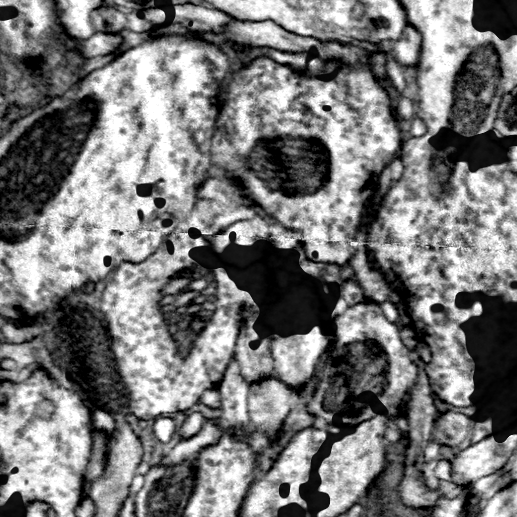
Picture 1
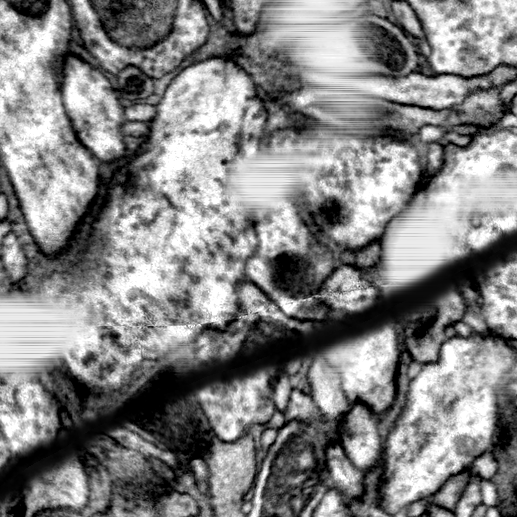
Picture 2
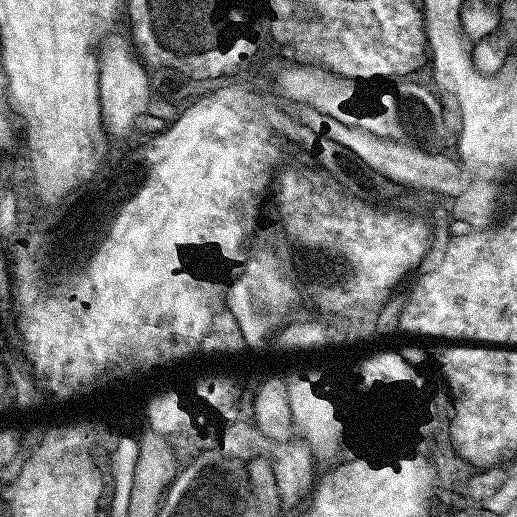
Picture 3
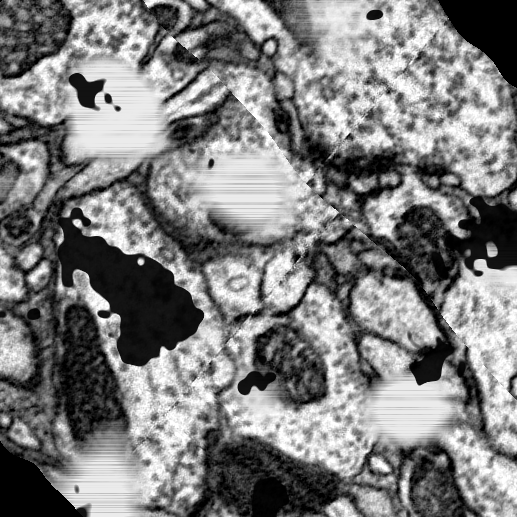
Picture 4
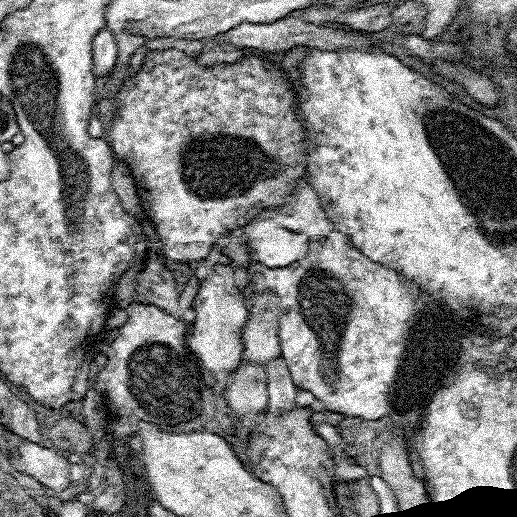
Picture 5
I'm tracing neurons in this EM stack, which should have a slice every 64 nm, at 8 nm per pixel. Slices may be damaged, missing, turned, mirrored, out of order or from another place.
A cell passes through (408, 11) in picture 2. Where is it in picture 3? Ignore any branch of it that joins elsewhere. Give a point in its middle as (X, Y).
(451, 111)

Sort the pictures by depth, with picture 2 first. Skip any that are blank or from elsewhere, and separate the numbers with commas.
2, 3, 4, 1, 5

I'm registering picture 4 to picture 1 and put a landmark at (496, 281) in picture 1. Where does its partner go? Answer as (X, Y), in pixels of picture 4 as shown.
(437, 79)

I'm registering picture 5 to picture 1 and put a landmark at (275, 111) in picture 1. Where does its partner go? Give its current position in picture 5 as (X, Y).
(238, 112)

